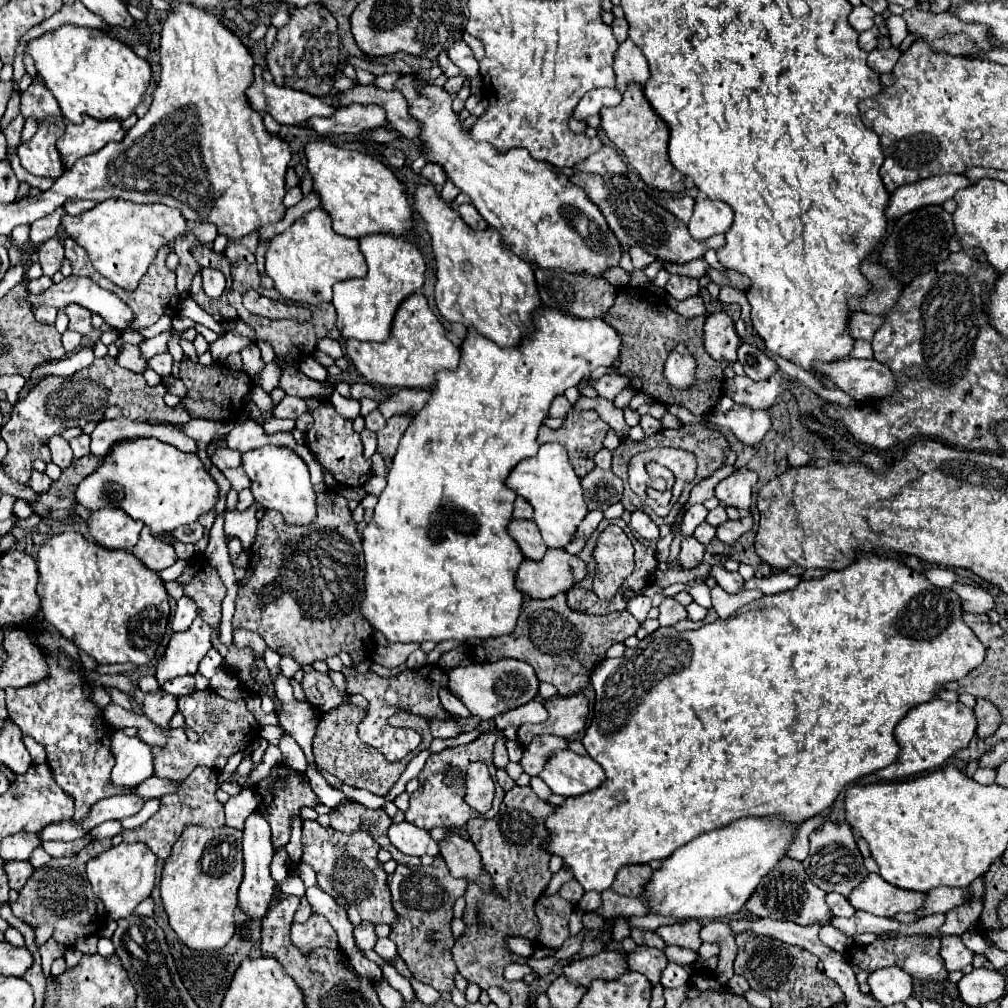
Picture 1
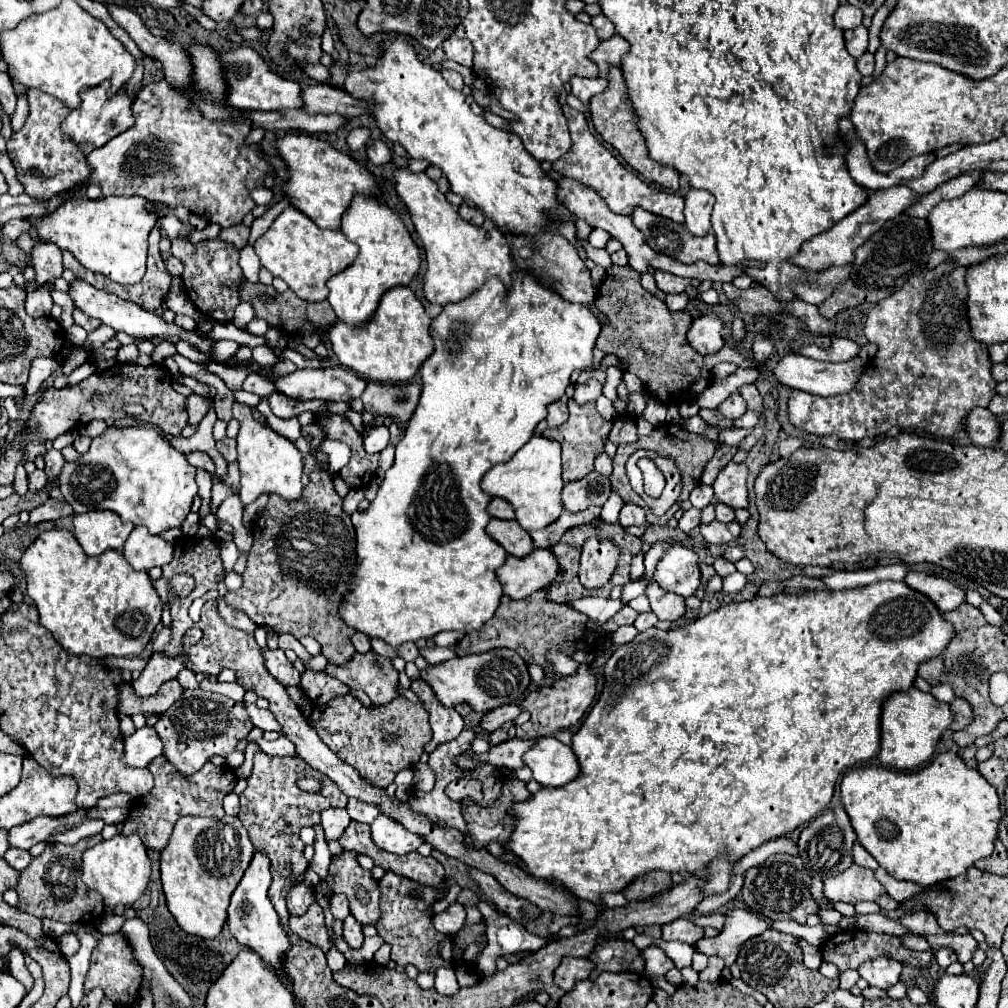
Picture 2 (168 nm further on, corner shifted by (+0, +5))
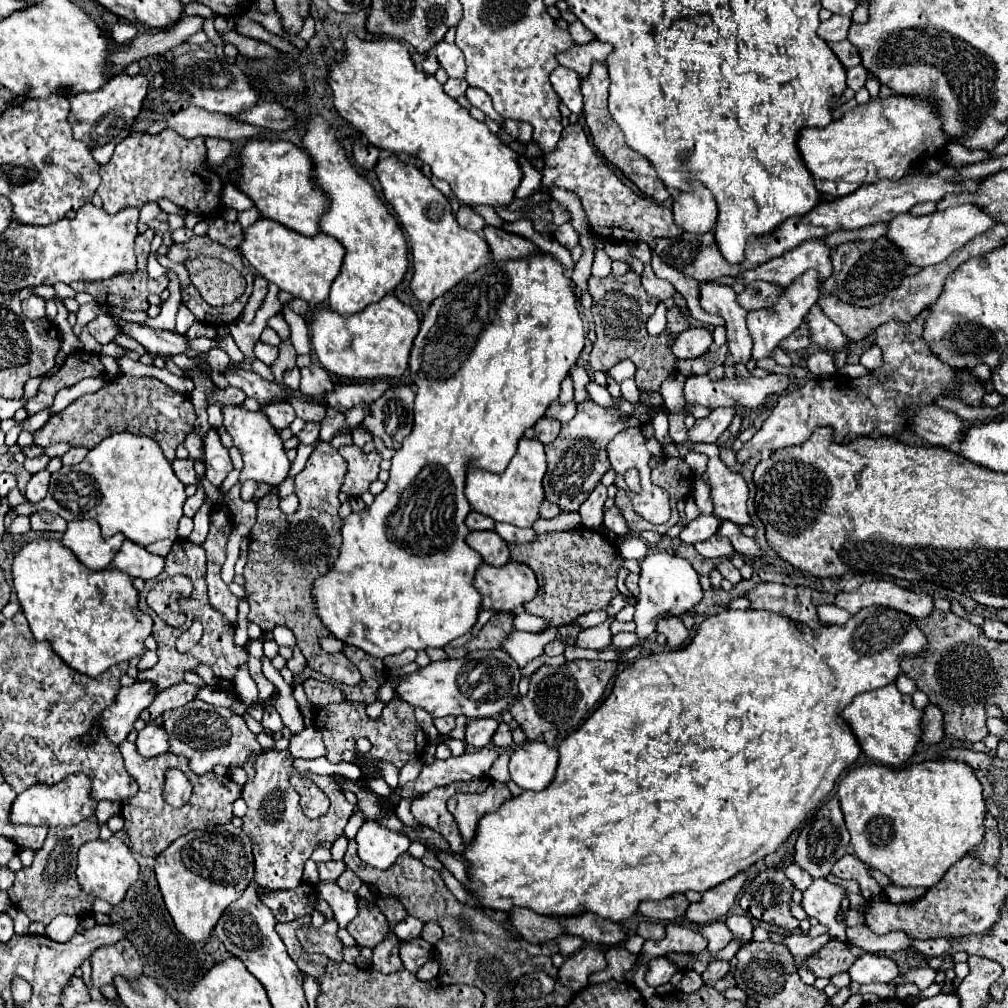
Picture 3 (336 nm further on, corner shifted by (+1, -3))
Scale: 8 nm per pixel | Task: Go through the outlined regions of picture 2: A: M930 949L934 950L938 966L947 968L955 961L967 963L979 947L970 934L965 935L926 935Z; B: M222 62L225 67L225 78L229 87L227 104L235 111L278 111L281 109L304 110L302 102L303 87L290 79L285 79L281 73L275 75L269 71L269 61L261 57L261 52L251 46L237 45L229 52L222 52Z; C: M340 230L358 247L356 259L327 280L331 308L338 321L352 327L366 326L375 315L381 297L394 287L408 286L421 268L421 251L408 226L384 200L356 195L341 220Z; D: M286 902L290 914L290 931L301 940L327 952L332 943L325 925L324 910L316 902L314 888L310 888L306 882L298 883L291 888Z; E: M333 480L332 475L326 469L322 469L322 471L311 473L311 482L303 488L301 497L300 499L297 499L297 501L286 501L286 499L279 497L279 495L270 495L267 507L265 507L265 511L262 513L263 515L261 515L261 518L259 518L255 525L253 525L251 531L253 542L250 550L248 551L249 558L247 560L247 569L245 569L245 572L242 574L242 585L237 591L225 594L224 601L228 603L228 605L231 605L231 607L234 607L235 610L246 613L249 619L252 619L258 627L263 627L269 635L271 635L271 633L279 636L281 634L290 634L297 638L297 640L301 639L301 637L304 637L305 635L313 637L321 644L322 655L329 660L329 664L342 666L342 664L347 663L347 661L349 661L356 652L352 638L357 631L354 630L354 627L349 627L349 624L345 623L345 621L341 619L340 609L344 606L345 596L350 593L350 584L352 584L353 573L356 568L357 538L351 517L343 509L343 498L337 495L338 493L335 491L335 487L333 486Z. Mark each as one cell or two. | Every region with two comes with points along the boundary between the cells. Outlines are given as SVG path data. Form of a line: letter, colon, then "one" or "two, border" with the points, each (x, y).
A: two, border (934, 950), (938, 946), (948, 945), (954, 950), (958, 960)
B: one
C: one
D: two, border (315, 902), (303, 914), (290, 916)
E: one

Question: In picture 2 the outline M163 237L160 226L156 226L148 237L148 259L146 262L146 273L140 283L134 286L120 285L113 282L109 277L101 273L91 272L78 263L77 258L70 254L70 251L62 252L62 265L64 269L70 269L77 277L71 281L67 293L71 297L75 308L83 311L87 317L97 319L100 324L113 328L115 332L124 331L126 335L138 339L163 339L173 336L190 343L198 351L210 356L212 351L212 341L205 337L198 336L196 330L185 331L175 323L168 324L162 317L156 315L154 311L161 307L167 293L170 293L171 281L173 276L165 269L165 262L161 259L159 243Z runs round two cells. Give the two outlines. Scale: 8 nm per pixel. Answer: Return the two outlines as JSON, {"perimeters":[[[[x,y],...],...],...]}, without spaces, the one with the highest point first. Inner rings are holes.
{"perimeters":[[[[156,226],[152,233],[148,237],[148,259],[146,262],[146,273],[140,283],[134,284],[134,286],[120,285],[119,283],[113,282],[109,277],[101,273],[91,272],[90,269],[86,269],[78,263],[77,258],[70,254],[70,251],[62,252],[62,265],[64,269],[70,269],[72,273],[78,278],[88,281],[89,284],[94,285],[97,289],[104,289],[104,291],[110,291],[114,295],[118,295],[121,299],[126,301],[134,302],[136,305],[143,307],[145,310],[154,312],[158,307],[161,307],[161,303],[164,302],[167,293],[170,293],[169,287],[171,287],[171,281],[173,276],[167,269],[165,269],[165,262],[161,259],[161,252],[159,251],[159,243],[163,237],[163,232],[160,230],[160,226]]],[[[76,278],[74,281],[71,281],[67,293],[71,297],[73,304],[75,304],[76,309],[83,311],[87,317],[97,319],[100,324],[113,328],[115,332],[124,331],[126,335],[138,339],[163,339],[171,335],[175,339],[180,338],[185,340],[198,351],[210,356],[212,341],[205,337],[198,336],[196,330],[185,331],[175,323],[168,324],[162,317],[156,315],[154,312],[145,310],[134,302],[121,299],[121,297],[110,293],[110,291],[97,289],[94,285],[89,284],[88,281]]]]}

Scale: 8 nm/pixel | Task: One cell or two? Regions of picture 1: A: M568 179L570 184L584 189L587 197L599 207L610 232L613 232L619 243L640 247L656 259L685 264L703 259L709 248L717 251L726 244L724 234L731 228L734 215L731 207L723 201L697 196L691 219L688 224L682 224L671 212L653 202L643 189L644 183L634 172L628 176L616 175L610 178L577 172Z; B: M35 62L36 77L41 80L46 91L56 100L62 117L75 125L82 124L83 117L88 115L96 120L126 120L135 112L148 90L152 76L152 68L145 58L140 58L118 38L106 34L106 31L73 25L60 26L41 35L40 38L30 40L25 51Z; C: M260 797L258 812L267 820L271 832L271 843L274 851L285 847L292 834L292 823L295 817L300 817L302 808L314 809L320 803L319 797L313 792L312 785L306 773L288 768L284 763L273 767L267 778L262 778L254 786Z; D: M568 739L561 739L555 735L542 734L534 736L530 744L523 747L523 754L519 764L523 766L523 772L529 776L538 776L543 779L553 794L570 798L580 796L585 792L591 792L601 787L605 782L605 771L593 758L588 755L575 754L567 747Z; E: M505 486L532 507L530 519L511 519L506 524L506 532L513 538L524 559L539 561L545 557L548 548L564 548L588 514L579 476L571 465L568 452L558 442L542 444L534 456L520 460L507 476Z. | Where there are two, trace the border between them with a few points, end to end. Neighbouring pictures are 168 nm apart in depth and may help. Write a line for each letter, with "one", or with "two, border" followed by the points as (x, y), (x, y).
A: two, border (687, 224), (689, 233), (698, 240), (706, 239), (717, 233), (723, 234)
B: one
C: one
D: two, border (567, 749), (556, 749), (553, 751), (537, 774)
E: two, border (529, 519), (536, 526), (542, 540), (548, 547)

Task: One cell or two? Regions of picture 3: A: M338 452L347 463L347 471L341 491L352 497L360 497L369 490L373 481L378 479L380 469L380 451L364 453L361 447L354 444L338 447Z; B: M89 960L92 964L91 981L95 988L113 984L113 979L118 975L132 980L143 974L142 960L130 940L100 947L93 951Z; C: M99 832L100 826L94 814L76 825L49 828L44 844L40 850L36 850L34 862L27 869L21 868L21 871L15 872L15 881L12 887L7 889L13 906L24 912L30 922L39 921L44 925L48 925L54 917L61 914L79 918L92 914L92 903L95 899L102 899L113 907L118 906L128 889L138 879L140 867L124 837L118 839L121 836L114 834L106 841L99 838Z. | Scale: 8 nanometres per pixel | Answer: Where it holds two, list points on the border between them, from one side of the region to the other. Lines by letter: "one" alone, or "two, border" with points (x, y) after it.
A: one
B: one
C: two, border (98, 838), (86, 841), (77, 850), (74, 871), (77, 883), (95, 898)

